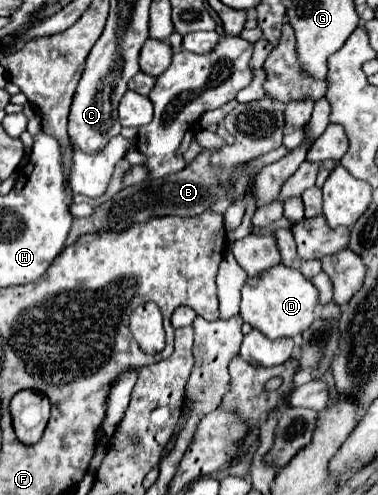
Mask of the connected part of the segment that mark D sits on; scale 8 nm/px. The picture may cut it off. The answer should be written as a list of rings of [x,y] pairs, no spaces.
[[[283,264],[265,270],[259,278],[249,278],[241,288],[241,318],[253,328],[261,330],[267,338],[297,336],[303,334],[315,320],[319,306],[319,290],[299,270],[291,270]]]

